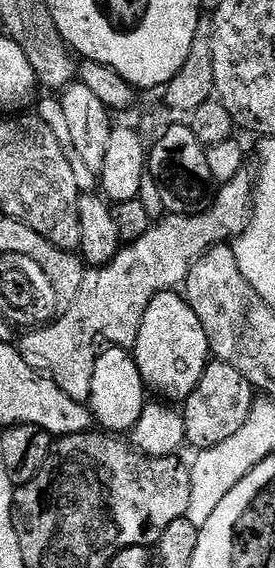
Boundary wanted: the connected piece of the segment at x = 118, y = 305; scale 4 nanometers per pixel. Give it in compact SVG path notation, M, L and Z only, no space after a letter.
M243 169L240 173L236 173L236 177L232 177L232 181L221 184L217 188L216 194L214 196L213 203L206 211L200 212L199 215L172 215L167 214L157 220L152 226L147 229L139 240L132 241L131 243L125 244L121 251L116 253L116 257L107 267L95 267L93 269L87 270L86 276L84 277L84 285L80 285L80 294L76 296L76 301L72 301L72 305L67 309L67 311L61 312L53 321L46 323L43 326L39 326L37 329L30 329L25 332L27 334L23 337L22 343L20 339L20 350L24 361L28 361L28 365L32 365L32 369L37 371L38 374L47 376L52 380L53 383L57 385L60 389L64 389L64 393L68 393L68 397L72 397L72 401L81 403L83 405L89 404L90 394L92 393L92 369L96 369L100 364L98 358L100 353L106 350L107 347L124 347L127 349L133 349L136 345L136 337L140 333L140 325L142 324L142 318L144 313L148 309L148 305L152 301L152 297L156 297L160 293L165 291L173 291L175 289L181 288L186 282L188 273L192 269L194 262L201 257L201 255L206 254L207 251L212 247L217 247L219 245L229 244L231 241L238 238L242 231L245 229L247 224L250 223L250 212L254 208L254 181L256 175L253 170Z

